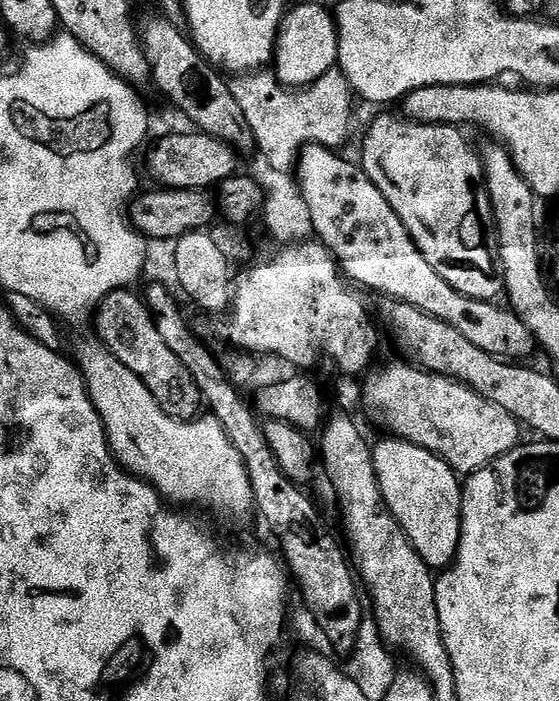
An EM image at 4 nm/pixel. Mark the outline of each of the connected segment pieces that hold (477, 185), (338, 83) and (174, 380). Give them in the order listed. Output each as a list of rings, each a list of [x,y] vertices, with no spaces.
[[[397,114],[397,116],[380,116],[368,128],[368,137],[364,140],[362,167],[364,173],[370,178],[370,182],[374,182],[374,186],[378,186],[378,190],[382,190],[382,194],[386,198],[386,202],[390,202],[394,214],[398,214],[398,218],[402,218],[406,230],[412,235],[413,242],[418,246],[418,250],[424,255],[426,262],[430,262],[430,266],[434,266],[434,270],[438,270],[440,277],[446,282],[450,282],[450,286],[454,286],[454,290],[458,290],[458,294],[469,296],[475,300],[492,302],[503,297],[506,292],[504,286],[504,263],[500,257],[500,241],[496,230],[496,216],[492,212],[492,199],[484,179],[484,162],[481,153],[478,148],[476,152],[475,146],[460,132],[463,131],[451,124],[420,124],[417,120],[407,119],[400,114]]]
[[[338,68],[328,71],[310,87],[297,90],[286,88],[270,70],[238,74],[231,77],[228,84],[255,136],[257,151],[264,156],[263,161],[277,171],[293,173],[299,163],[300,152],[306,145],[318,144],[324,148],[336,150],[350,134],[354,93],[349,85],[349,80]]]
[[[120,289],[100,300],[94,314],[97,339],[147,386],[164,413],[178,421],[199,419],[204,410],[203,396],[192,374],[166,345],[143,297],[134,293],[131,289]]]

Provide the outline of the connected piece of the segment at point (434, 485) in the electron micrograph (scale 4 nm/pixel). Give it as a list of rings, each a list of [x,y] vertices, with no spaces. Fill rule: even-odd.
[[[399,437],[373,445],[375,474],[384,504],[402,526],[416,552],[434,570],[449,567],[460,545],[463,485],[459,475],[440,456]]]

